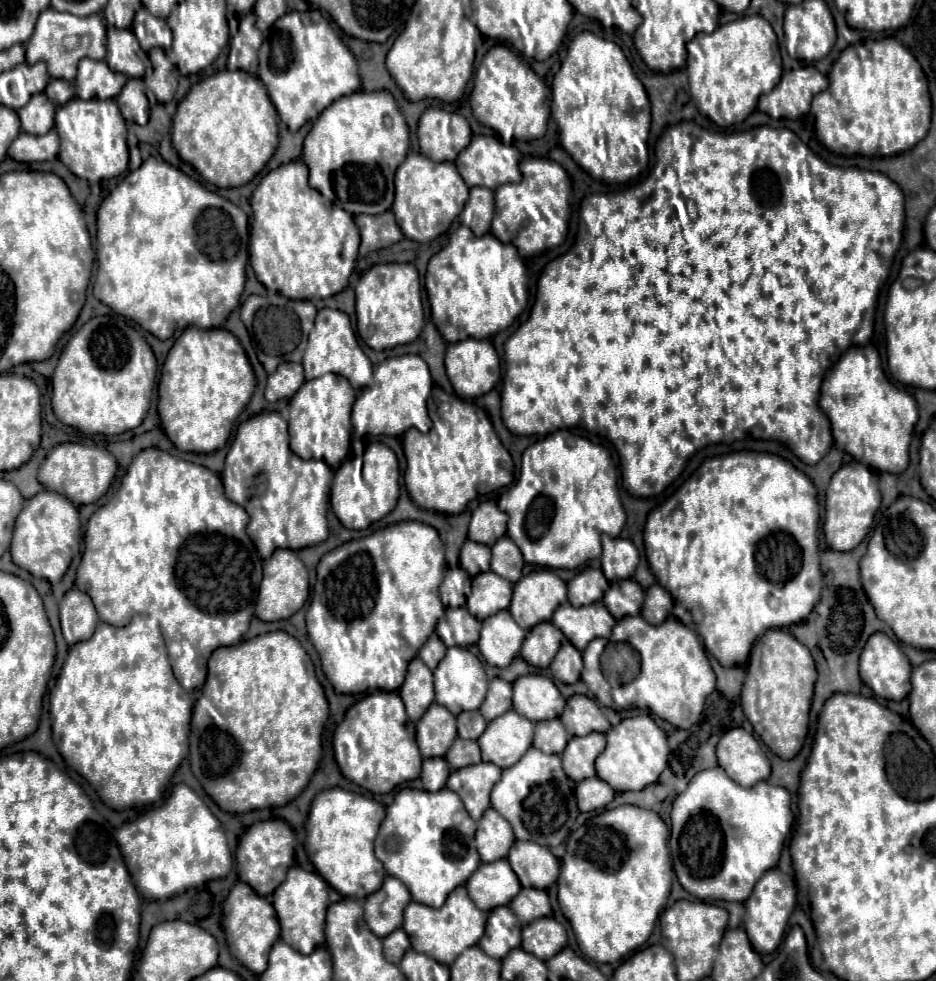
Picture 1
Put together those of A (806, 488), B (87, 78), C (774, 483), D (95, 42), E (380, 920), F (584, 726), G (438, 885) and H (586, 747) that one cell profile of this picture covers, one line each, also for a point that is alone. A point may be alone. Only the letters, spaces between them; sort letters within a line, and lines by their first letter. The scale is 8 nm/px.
A C
B
D
E
F
G
H

